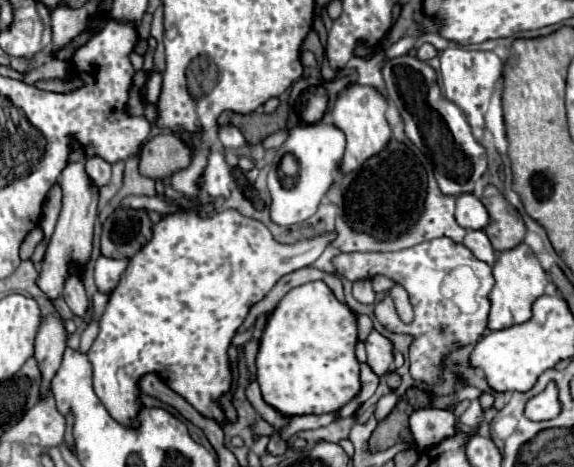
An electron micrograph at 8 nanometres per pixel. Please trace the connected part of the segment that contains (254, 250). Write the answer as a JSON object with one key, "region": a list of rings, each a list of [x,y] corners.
{"region":[[[192,209],[162,215],[162,219],[154,223],[152,239],[130,259],[118,287],[108,297],[106,311],[100,319],[100,333],[88,351],[88,361],[94,369],[94,391],[108,413],[124,427],[138,427],[138,413],[142,409],[138,383],[146,373],[154,373],[200,415],[224,425],[226,417],[218,399],[228,393],[232,385],[228,347],[246,319],[248,309],[262,301],[282,275],[316,261],[332,239],[334,233],[326,233],[294,245],[282,245],[264,223],[244,217],[234,209],[220,211],[206,219],[198,217]]]}

